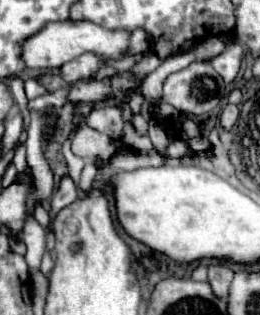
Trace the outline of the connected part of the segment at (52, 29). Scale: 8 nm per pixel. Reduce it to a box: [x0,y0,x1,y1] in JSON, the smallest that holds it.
[21,22,129,68]

